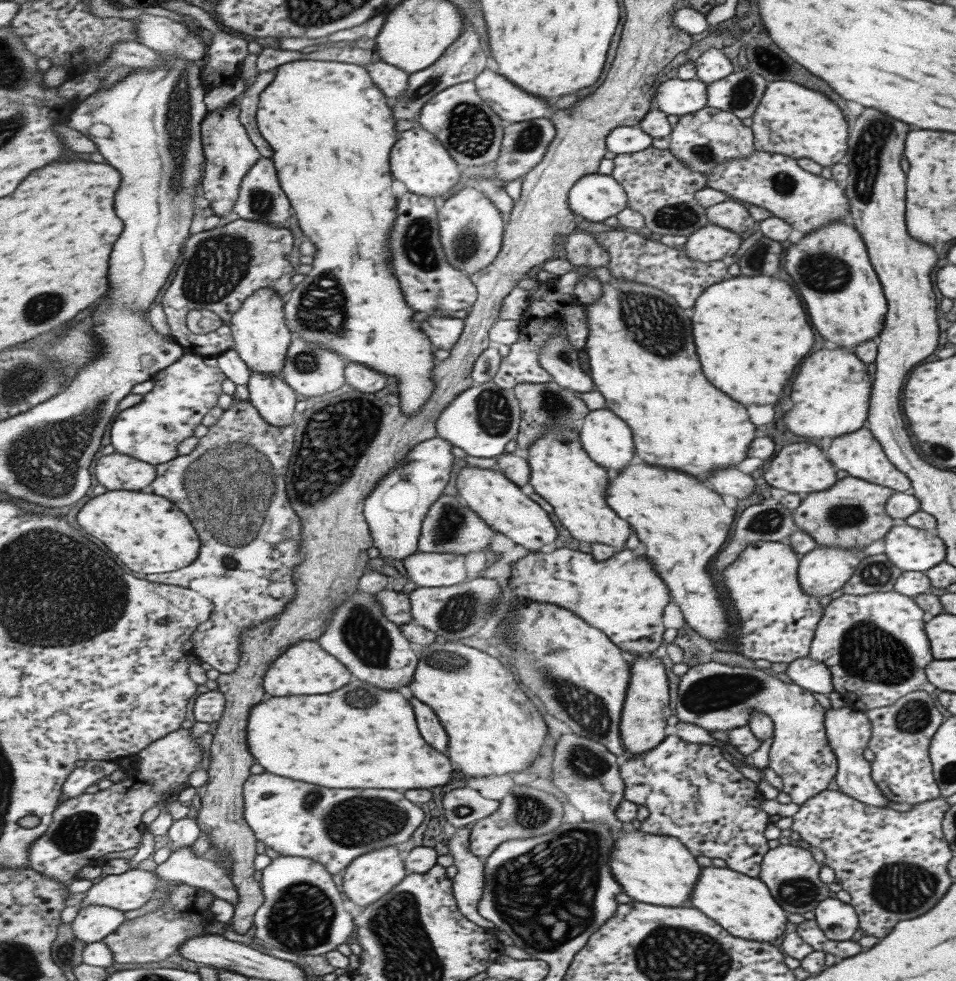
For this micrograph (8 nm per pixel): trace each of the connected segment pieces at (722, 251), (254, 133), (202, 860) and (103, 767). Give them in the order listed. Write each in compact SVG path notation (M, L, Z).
M708 225L689 234L684 253L697 262L730 259L741 244L738 233L715 225Z
M275 67L268 71L260 72L259 76L257 76L257 80L255 80L255 82L253 82L253 84L246 88L241 94L241 102L238 102L238 105L241 108L239 120L241 120L241 124L245 126L245 130L247 130L249 138L251 138L251 142L255 144L255 148L261 152L261 157L264 158L272 158L274 150L258 130L256 112L260 93L275 78L277 68L278 67Z
M191 847L175 849L164 863L157 865L155 873L168 881L183 882L209 891L235 908L240 904L237 885L227 870L204 856L195 856Z
M87 761L82 768L75 769L64 784L63 800L75 798L89 792L88 788L97 784L97 780L122 769L116 762Z

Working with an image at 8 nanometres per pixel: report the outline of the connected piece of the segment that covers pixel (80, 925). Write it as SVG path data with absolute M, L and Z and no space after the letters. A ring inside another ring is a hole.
M91 904L84 906L72 922L75 936L91 944L101 942L127 921L123 910Z

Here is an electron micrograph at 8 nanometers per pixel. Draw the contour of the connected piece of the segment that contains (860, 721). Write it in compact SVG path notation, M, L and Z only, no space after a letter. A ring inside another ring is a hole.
M846 707L838 710L829 709L824 714L823 729L825 729L827 744L836 759L836 775L834 777L838 790L867 806L885 807L888 800L870 777L871 767L862 756L871 732L869 719L865 717L864 712Z

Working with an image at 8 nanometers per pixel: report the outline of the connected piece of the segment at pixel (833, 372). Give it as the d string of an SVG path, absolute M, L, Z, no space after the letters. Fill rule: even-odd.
M841 348L817 350L807 356L789 384L789 400L793 406L781 418L785 428L803 438L833 439L863 427L871 392L866 366L853 352L849 354L849 350Z

